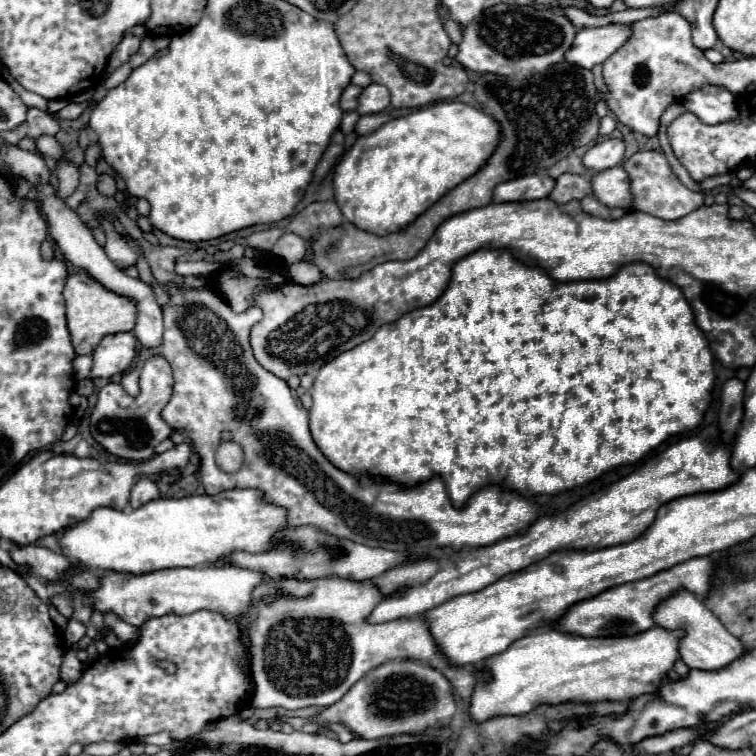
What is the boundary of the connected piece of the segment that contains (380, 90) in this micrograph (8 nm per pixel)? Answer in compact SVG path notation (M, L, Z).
M369 84L367 88L363 88L363 92L359 96L357 112L361 116L365 116L365 114L383 112L387 106L389 106L389 90L381 84Z

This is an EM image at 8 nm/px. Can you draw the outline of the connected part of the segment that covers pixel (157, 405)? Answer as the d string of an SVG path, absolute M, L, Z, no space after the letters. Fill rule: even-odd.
M161 356L149 358L139 378L139 396L129 396L115 382L103 386L97 394L97 404L91 412L91 434L93 438L113 456L127 462L145 462L153 458L155 446L165 440L173 430L161 418L163 406L169 402L173 392L173 370Z

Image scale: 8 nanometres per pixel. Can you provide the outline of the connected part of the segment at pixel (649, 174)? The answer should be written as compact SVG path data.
M647 150L637 152L629 160L623 162L623 168L627 170L631 178L631 192L633 192L633 210L647 212L651 216L663 218L663 220L679 220L685 214L691 214L693 210L703 206L703 194L689 190L681 184L681 180L673 174L667 158L659 150Z

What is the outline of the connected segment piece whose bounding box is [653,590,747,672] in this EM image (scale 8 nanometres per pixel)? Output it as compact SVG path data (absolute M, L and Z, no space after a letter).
M679 590L677 594L661 602L653 614L653 620L657 626L663 626L663 628L685 628L687 630L685 638L679 644L679 652L681 652L681 660L691 670L703 670L703 672L723 670L725 666L729 666L731 662L735 662L747 652L741 646L741 642L737 642L737 638L733 638L733 634L729 634L725 626L721 626L719 618L713 616L713 612L697 596L693 596L687 590Z

